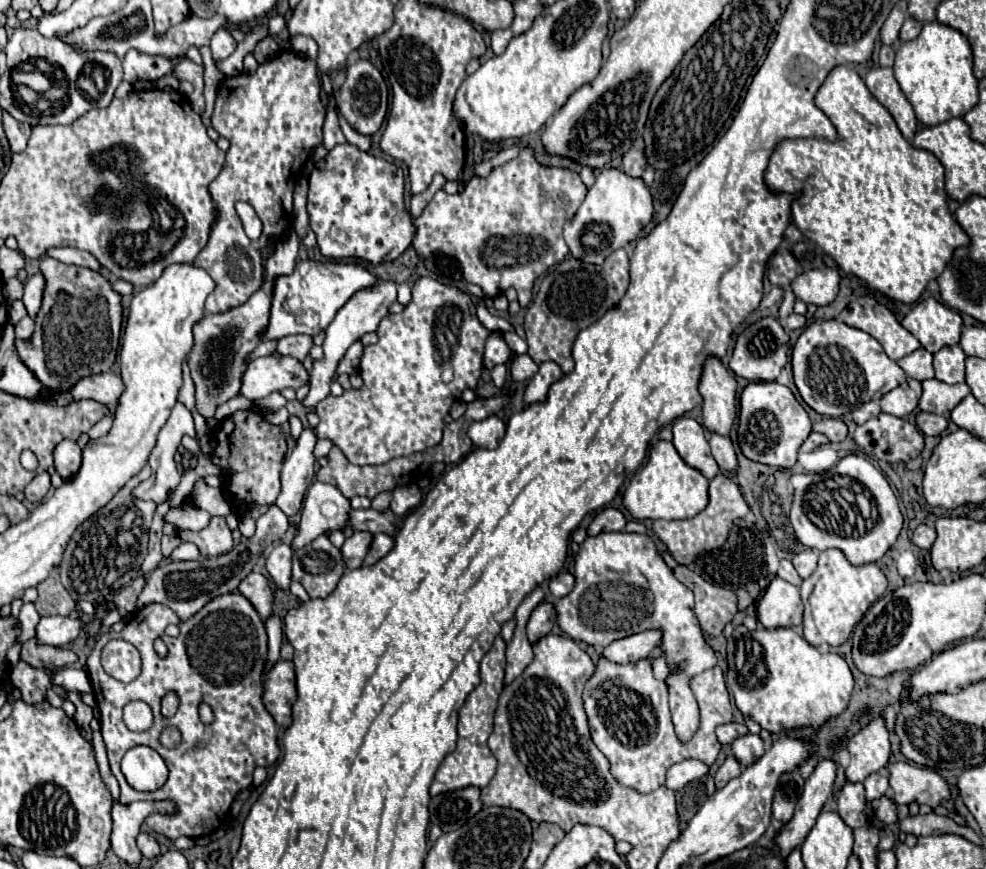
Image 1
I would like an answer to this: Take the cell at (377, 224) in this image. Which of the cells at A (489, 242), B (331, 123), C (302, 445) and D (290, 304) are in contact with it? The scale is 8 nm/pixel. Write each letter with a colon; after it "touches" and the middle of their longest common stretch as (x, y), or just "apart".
A: touches (415, 232)
B: touches (337, 144)
C: apart
D: touches (331, 260)

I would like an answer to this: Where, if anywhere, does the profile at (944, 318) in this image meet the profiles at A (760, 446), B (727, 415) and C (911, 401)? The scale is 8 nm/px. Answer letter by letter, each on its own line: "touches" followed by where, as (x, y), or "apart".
A: apart
B: apart
C: apart

